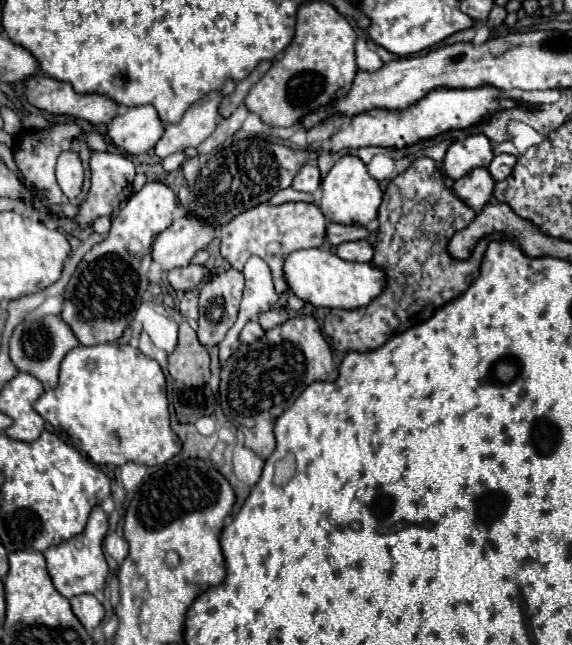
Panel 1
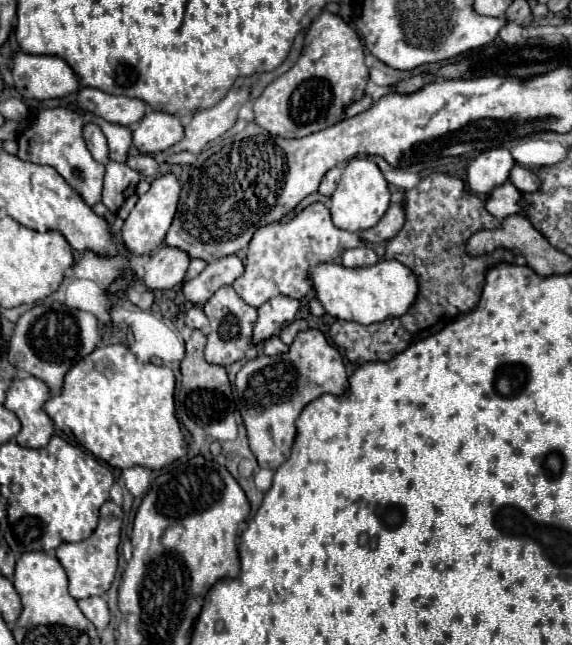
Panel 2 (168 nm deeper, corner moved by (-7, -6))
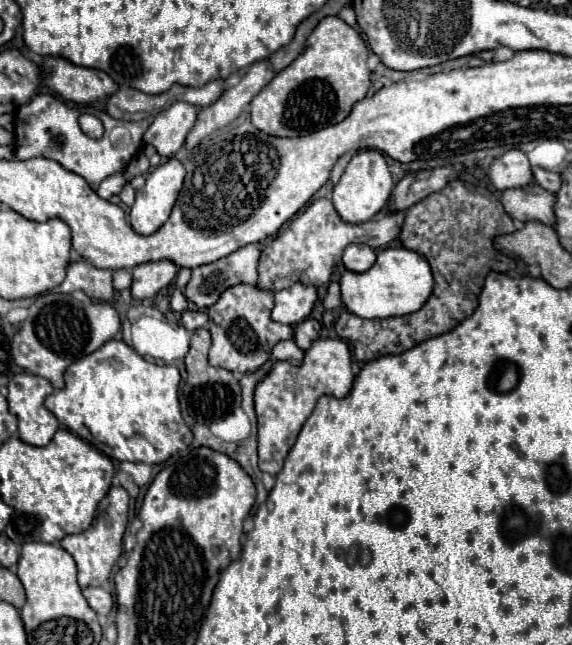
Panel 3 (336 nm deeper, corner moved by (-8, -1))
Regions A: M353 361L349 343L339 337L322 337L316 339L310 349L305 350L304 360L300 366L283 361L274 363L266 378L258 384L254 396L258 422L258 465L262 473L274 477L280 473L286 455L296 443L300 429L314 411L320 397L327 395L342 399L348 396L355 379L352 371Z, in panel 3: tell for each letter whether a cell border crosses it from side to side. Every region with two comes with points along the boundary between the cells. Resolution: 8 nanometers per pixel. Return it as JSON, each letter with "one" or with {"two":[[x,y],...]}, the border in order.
{"A":"one"}

